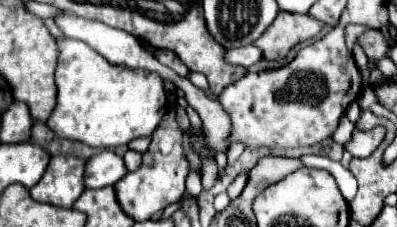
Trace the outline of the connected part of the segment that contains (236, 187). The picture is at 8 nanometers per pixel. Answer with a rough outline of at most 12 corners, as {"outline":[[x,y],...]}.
{"outline":[[247,173],[239,177],[229,185],[227,195],[231,199],[239,197],[245,183]]}

